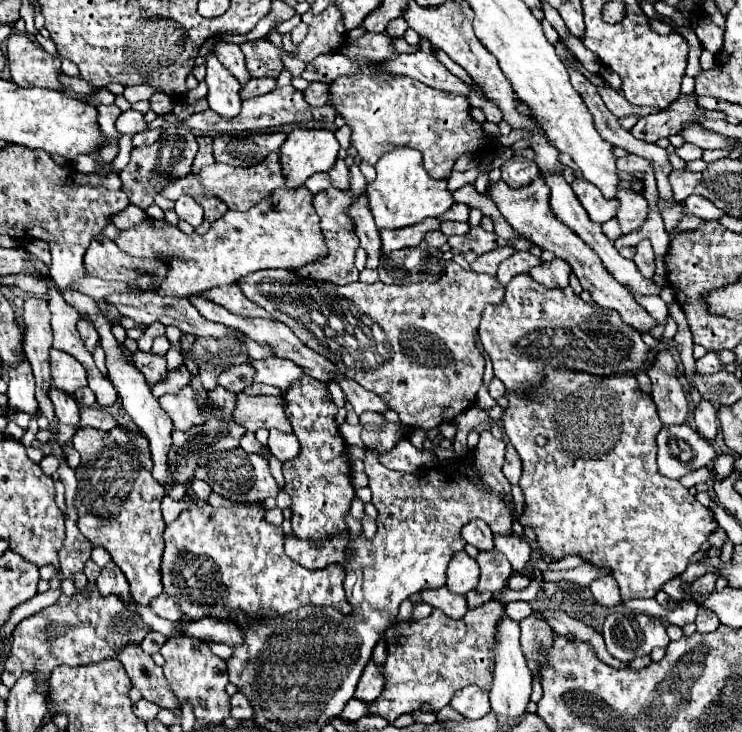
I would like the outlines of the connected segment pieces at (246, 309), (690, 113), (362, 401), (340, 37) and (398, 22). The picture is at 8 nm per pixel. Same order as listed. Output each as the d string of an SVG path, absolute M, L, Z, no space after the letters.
M236 284L216 286L216 290L204 290L202 296L208 298L210 302L216 302L218 306L224 306L226 310L230 310L232 314L238 314L238 316L248 316L248 318L262 316L262 318L272 318L266 310L262 310L260 306L256 306L254 302L250 302Z
M682 94L664 112L638 118L638 122L634 124L630 134L634 134L636 138L640 138L644 142L656 142L660 138L668 138L672 134L678 134L684 122L698 120L700 116L724 118L724 114L720 114L720 112L708 112L708 110L698 108L696 106L696 94Z
M338 378L336 382L342 386L348 402L354 406L354 412L356 412L356 414L362 414L362 412L384 414L384 412L388 410L388 404L386 404L380 396L376 396L374 392L364 390L358 382L354 382L354 380L344 380L344 378Z
M328 6L318 16L304 14L302 20L308 24L308 34L304 42L296 46L296 58L304 60L306 64L320 54L338 52L338 48L344 44L346 30L340 18L340 10L336 6Z
M394 18L390 24L388 24L388 34L390 36L394 36L394 38L402 38L404 36L404 32L406 32L406 28L408 28L408 24L404 22L404 18Z

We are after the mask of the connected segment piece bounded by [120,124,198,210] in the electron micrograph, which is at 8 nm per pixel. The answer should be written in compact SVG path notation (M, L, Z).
M166 124L160 138L152 146L134 148L128 166L120 172L122 190L128 194L130 204L134 204L134 206L138 206L142 210L146 210L150 204L154 204L154 196L158 192L162 192L162 188L172 178L180 178L180 176L190 172L196 152L198 152L196 136L188 128L174 126L174 124Z

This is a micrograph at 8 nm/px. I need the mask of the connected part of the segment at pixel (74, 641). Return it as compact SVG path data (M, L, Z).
M88 582L84 592L78 592L68 598L68 596L60 596L56 604L40 610L38 614L24 618L24 622L20 622L20 626L16 626L16 630L12 632L12 650L10 656L4 662L4 672L2 672L2 684L6 684L8 688L12 688L16 684L16 680L24 674L30 672L36 678L36 688L46 694L48 700L48 712L50 716L56 714L54 702L50 700L50 674L56 666L86 666L86 664L94 664L94 662L102 662L108 658L116 658L116 654L128 646L128 642L136 642L140 644L144 640L144 636L152 632L148 630L148 626L144 626L144 622L140 622L140 618L136 618L136 612L130 606L124 606L124 602L120 602L120 598L116 596L102 596L96 590L96 582Z

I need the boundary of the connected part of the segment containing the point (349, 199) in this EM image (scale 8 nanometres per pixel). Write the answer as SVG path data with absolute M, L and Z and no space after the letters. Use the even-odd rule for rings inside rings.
M352 164L352 178L350 178L350 192L340 192L336 188L328 188L324 192L318 192L314 196L314 208L322 220L322 230L324 230L324 238L326 238L326 246L328 246L328 256L322 258L320 262L314 262L314 264L308 264L304 268L300 268L298 272L304 276L304 278L314 278L314 280L328 280L328 282L334 282L334 284L350 284L350 282L356 282L358 280L358 270L354 266L354 252L356 248L360 246L358 244L358 238L354 234L354 224L352 220L348 218L346 210L348 206L360 198L366 190L366 178L362 176L360 172L360 166L358 164Z

